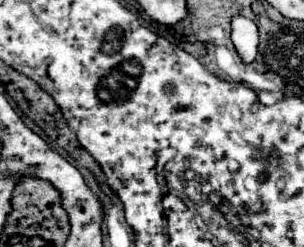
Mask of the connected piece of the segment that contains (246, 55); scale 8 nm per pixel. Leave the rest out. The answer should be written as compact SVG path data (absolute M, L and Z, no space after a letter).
M233 17L231 19L231 41L241 57L243 63L251 63L257 55L257 45L259 45L259 33L257 25L247 19L247 17Z

